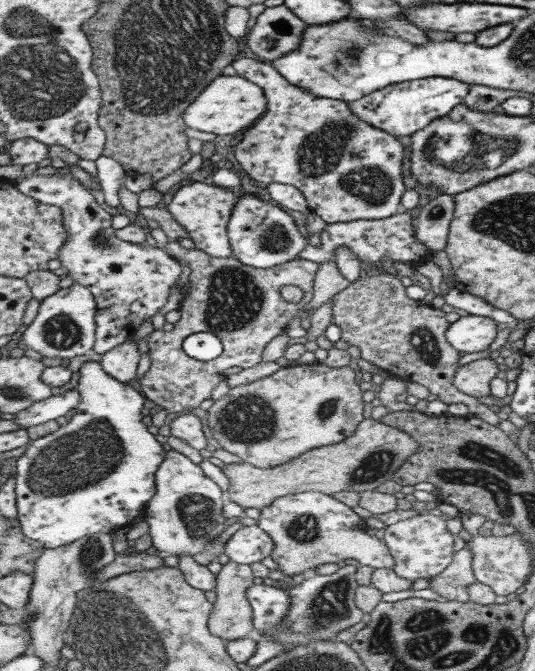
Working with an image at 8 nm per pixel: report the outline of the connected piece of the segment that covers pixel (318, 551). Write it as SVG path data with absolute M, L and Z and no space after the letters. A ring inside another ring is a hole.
M306 491L277 498L261 510L257 525L272 537L274 552L271 558L278 563L280 571L289 576L303 574L309 577L314 575L317 566L346 558L354 558L360 565L373 569L394 566L388 545L369 536L363 518L332 495Z

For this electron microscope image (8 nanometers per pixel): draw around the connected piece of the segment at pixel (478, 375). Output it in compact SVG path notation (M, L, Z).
M490 357L478 359L469 364L460 365L452 378L452 383L462 393L480 398L490 395L490 380L498 372L500 370L494 359L490 359Z

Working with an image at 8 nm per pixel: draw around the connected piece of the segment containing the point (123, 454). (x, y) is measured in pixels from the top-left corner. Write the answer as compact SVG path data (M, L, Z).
M88 360L84 362L79 370L80 376L78 381L78 394L81 396L80 403L71 420L64 426L61 426L55 432L43 437L39 437L31 441L27 446L24 454L18 457L15 462L15 493L17 496L17 519L21 524L21 530L24 536L42 542L44 549L58 548L58 546L66 546L72 544L78 538L88 537L89 535L103 535L104 533L114 533L118 529L124 529L124 526L134 526L144 519L146 506L150 502L150 498L154 497L156 490L156 470L162 464L162 460L166 458L166 450L162 444L156 439L156 435L148 431L148 427L142 423L142 417L145 413L144 404L146 398L141 393L137 385L133 383L120 382L107 372L104 372L102 365L98 361Z

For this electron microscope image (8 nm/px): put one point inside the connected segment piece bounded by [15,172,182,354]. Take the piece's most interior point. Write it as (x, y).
(130, 282)

